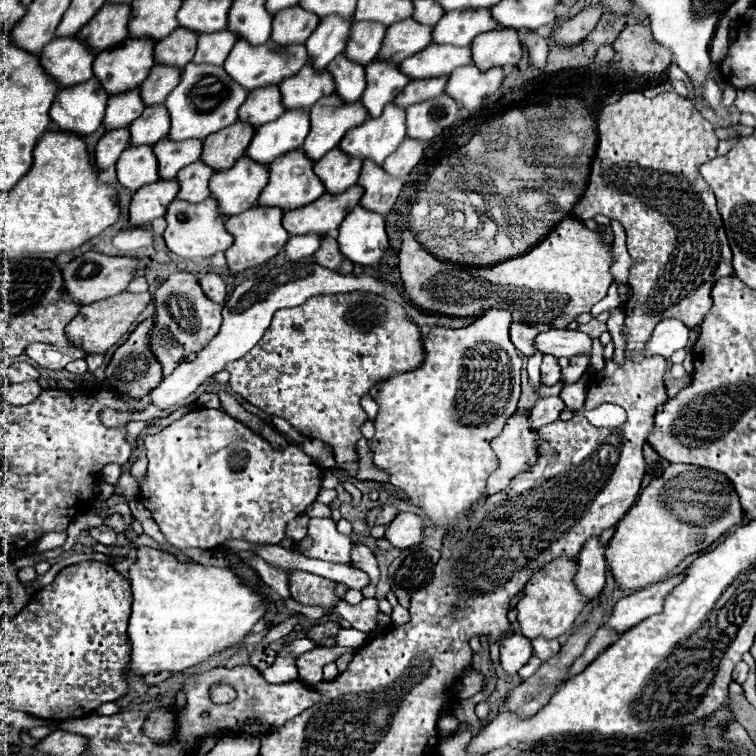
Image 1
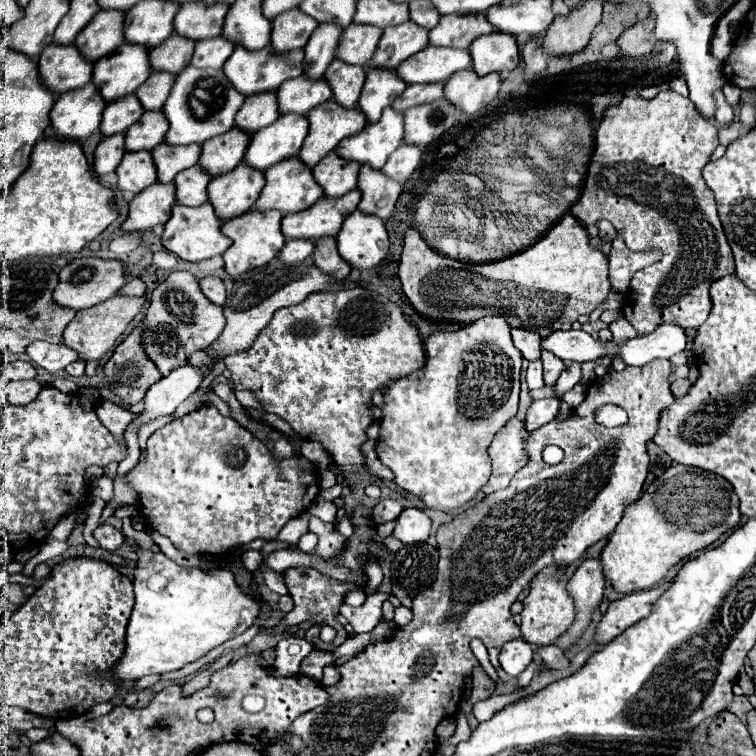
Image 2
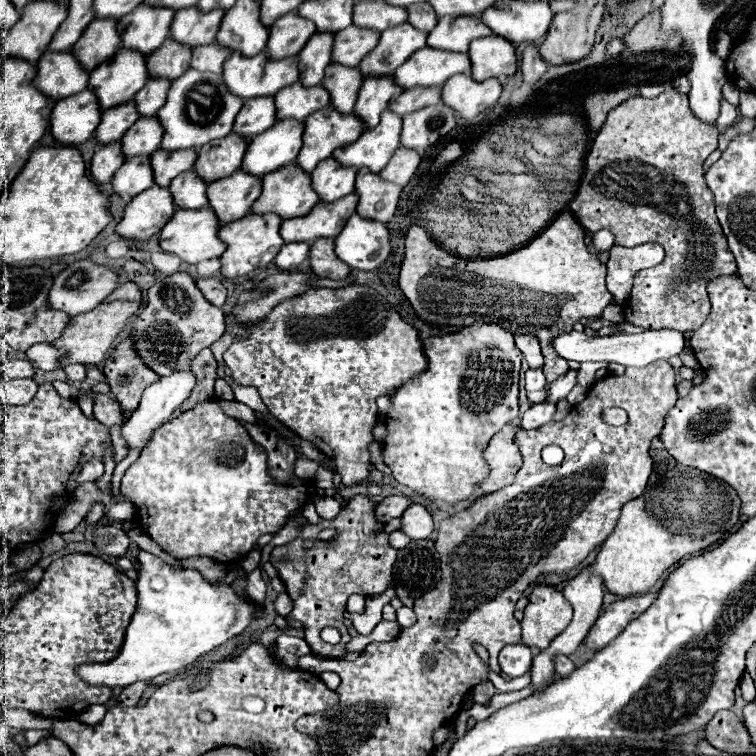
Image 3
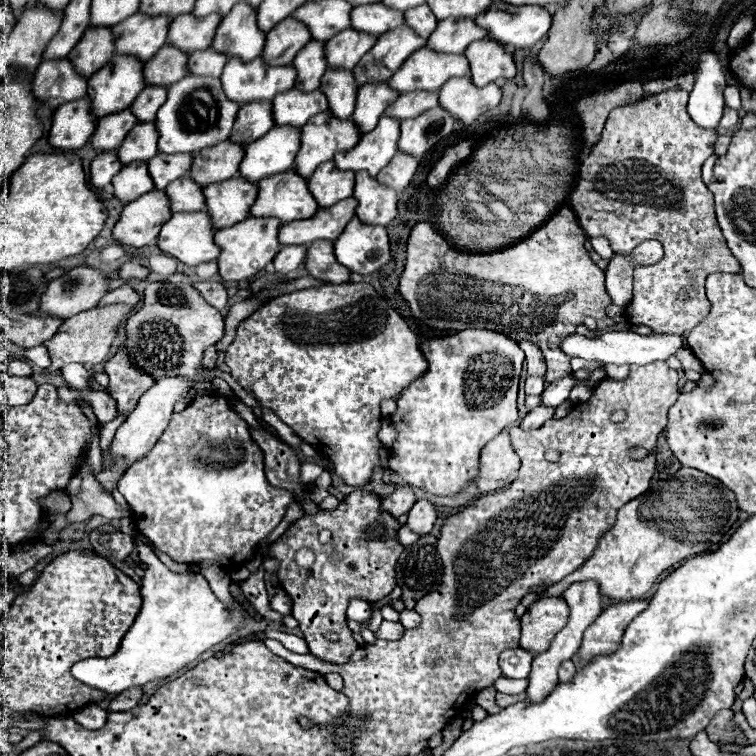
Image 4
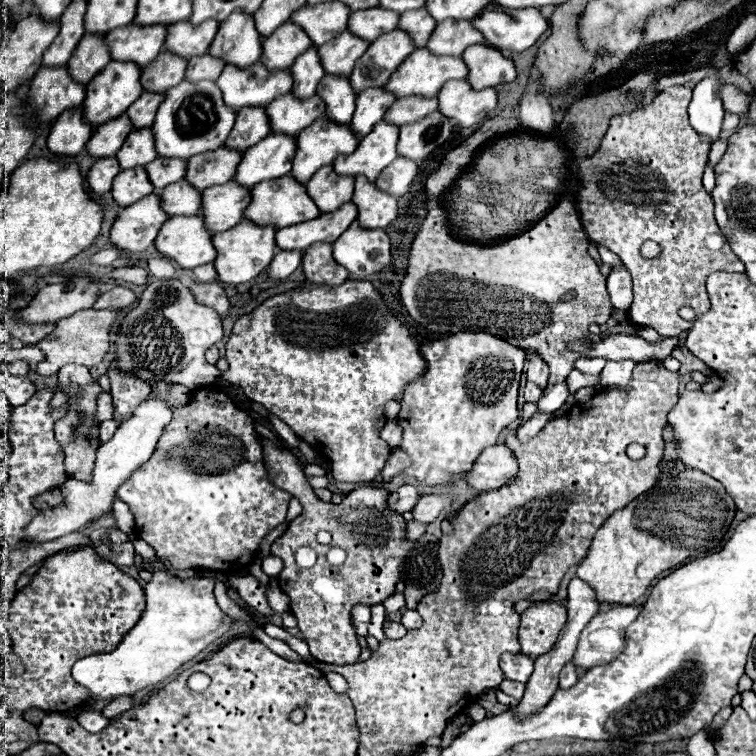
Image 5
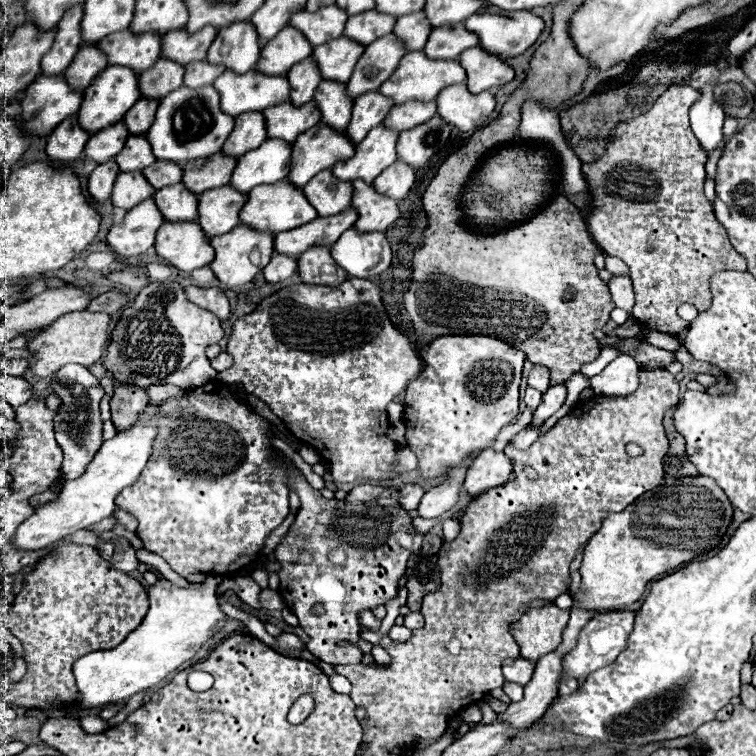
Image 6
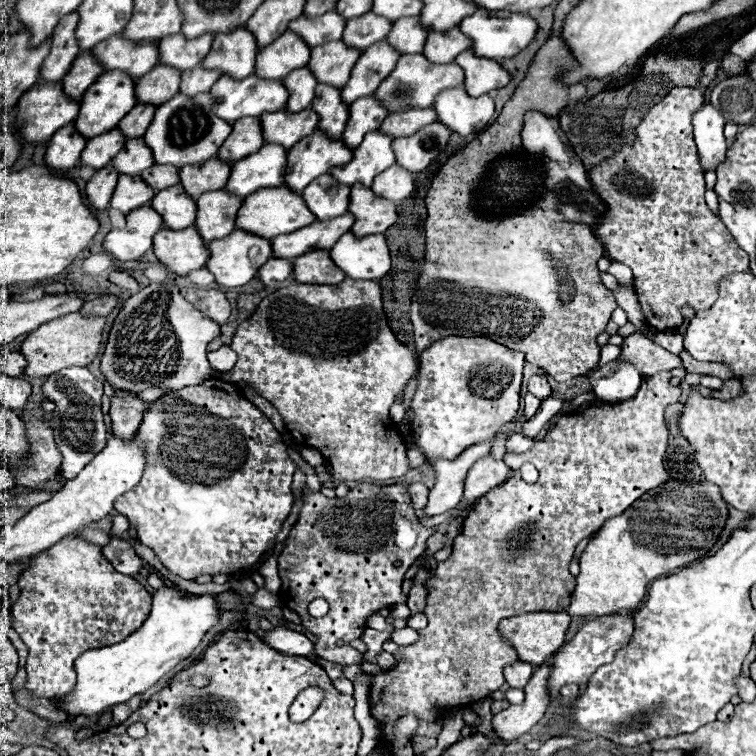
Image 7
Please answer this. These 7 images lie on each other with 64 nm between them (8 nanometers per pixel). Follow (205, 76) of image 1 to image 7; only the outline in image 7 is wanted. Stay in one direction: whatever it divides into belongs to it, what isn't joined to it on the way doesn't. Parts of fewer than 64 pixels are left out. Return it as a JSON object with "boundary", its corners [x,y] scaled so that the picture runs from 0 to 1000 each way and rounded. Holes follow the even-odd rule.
{"boundary":[[[233,124],[228,135],[206,143],[204,159],[190,177],[190,188],[198,193],[206,217],[241,222],[249,217],[270,217],[272,212],[283,209],[304,175],[307,167],[302,167],[302,161],[291,161],[291,156],[280,151],[278,124],[262,124],[259,130],[243,130],[241,124]]]}

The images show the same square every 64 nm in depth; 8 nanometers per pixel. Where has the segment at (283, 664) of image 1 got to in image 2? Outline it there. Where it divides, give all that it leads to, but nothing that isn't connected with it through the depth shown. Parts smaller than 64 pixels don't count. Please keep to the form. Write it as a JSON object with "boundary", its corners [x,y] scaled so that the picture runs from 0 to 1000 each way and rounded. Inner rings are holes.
{"boundary":[[[376,844],[365,854],[365,873],[360,878],[362,894],[389,894],[397,886],[397,876],[413,862],[413,852],[402,844]]]}

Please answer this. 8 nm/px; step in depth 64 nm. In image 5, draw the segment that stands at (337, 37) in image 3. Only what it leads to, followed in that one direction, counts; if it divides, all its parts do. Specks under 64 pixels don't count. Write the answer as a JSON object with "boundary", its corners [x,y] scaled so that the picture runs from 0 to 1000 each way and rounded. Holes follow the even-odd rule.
{"boundary":[[[460,42],[450,45],[444,56],[434,56],[434,61],[421,61],[421,74],[431,98],[460,103],[471,79],[484,69],[489,56],[476,56],[476,50],[466,50]]]}

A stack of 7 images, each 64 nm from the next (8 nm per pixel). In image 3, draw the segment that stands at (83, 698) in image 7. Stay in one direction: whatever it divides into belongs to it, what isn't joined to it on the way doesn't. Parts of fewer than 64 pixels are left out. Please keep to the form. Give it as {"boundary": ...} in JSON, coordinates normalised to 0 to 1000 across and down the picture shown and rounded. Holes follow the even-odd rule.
{"boundary":[[[185,728],[183,743],[188,746],[180,770],[183,802],[167,833],[161,860],[146,876],[116,876],[101,884],[101,892],[122,907],[164,910],[185,899],[233,889],[259,876],[283,854],[320,839],[333,820],[336,804],[307,780],[307,771],[315,763],[311,755],[302,757],[295,770],[278,772],[265,757],[228,751],[190,728]]]}

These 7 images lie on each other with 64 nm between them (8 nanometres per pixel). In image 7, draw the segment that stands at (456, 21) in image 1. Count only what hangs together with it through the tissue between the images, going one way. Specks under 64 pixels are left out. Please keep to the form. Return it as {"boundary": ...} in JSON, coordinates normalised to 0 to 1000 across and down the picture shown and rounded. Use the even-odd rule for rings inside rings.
{"boundary":[[[593,40],[593,45],[566,45],[563,50],[563,61],[561,61],[561,74],[574,82],[574,85],[595,85],[603,79],[606,71],[622,66],[624,58],[619,56],[619,50],[614,50],[614,45],[608,45],[608,40]]]}

